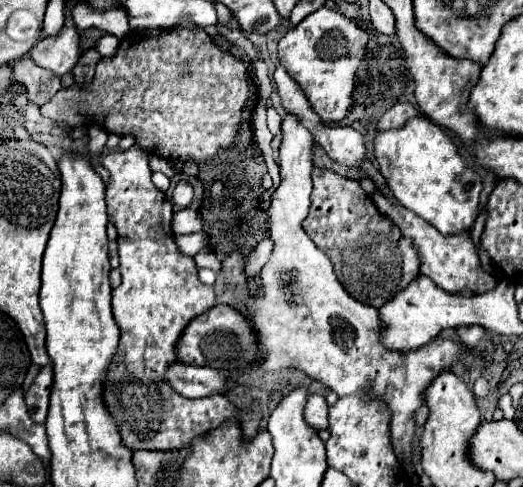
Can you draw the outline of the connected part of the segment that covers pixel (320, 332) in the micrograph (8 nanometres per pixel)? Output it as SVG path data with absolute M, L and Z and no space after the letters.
M287 114L283 120L283 144L281 144L281 156L279 156L279 168L281 168L281 184L273 194L271 208L267 210L267 234L273 240L273 252L267 260L267 264L261 270L261 292L251 294L245 298L247 310L249 310L249 322L257 336L261 354L257 364L267 372L279 372L283 368L297 368L305 372L307 376L323 382L327 388L337 392L339 396L355 394L361 388L369 388L371 394L377 394L383 398L393 412L391 420L391 444L399 458L399 462L407 464L407 470L411 468L411 438L415 432L413 414L419 406L423 406L423 392L431 384L431 380L441 374L445 368L451 368L457 360L463 358L467 348L463 344L451 342L451 340L439 340L435 338L427 346L413 350L413 352L389 352L381 346L381 326L379 316L373 306L367 306L363 302L357 302L351 298L341 282L337 280L331 260L311 242L311 238L303 232L303 220L309 212L309 196L311 196L311 148L313 148L313 136L309 130L293 118L293 114Z

